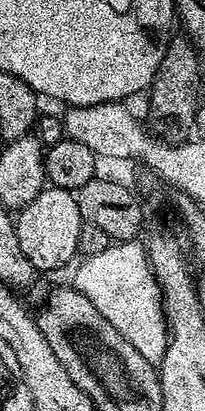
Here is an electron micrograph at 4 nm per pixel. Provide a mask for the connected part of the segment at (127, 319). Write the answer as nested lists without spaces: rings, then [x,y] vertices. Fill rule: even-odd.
[[[136,240],[112,242],[106,250],[81,259],[79,264],[74,287],[98,306],[98,314],[102,314],[102,318],[106,318],[106,322],[110,322],[110,326],[114,326],[118,334],[126,336],[130,346],[134,346],[134,350],[138,350],[142,358],[146,358],[151,364],[159,365],[161,358],[166,354],[170,324],[166,319],[166,301],[160,290],[160,281],[152,273],[152,264],[148,261],[145,245]]]

